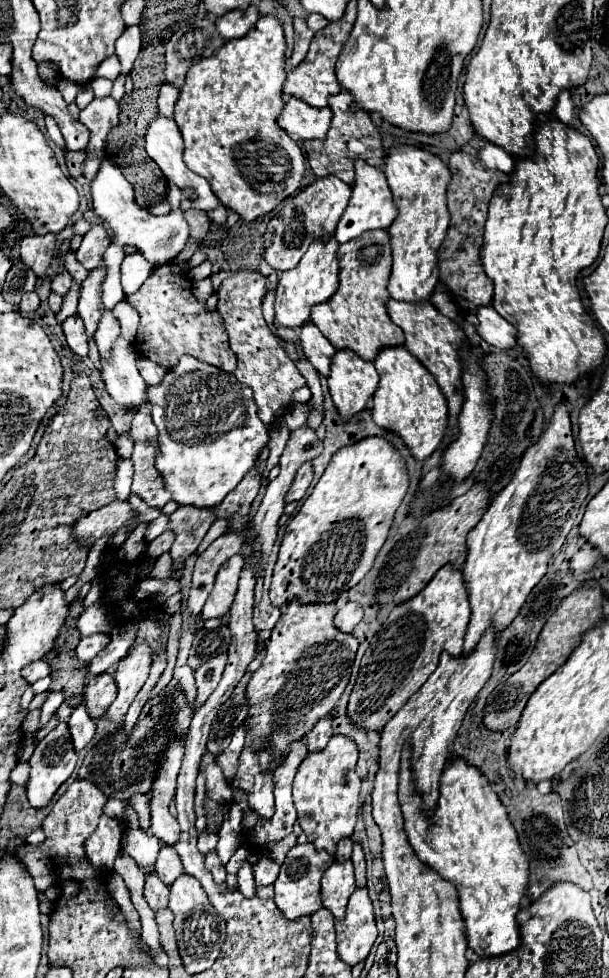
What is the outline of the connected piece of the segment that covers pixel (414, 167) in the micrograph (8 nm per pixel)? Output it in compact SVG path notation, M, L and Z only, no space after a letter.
M397 144L389 148L383 172L393 192L393 202L399 210L395 222L389 226L393 250L393 268L387 286L389 294L395 300L427 300L439 278L437 248L441 246L449 226L447 184L451 180L451 170L439 156L423 148Z

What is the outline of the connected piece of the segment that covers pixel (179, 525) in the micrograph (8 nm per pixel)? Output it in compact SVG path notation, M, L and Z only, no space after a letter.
M179 506L169 516L169 520L171 520L169 528L177 534L177 540L171 546L171 558L177 560L177 576L181 578L187 558L195 554L199 542L203 540L215 518L211 510L199 510L195 506Z

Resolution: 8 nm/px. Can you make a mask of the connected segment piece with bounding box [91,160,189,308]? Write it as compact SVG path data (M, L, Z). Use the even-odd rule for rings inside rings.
M101 160L101 168L97 170L97 176L91 180L91 196L93 196L93 206L95 212L111 226L111 230L115 232L115 238L111 242L111 246L105 250L103 260L105 260L105 280L103 280L103 304L105 308L113 308L117 302L121 302L125 294L120 281L121 258L125 256L123 246L135 246L141 248L143 256L153 264L153 266L161 266L171 262L185 246L187 238L189 238L189 226L183 218L183 210L179 206L181 200L181 190L173 184L167 186L167 196L165 200L171 206L171 212L167 216L153 216L149 214L147 208L139 208L133 200L133 188L131 184L125 180L125 176L121 174L121 170L117 166L113 166L109 160Z

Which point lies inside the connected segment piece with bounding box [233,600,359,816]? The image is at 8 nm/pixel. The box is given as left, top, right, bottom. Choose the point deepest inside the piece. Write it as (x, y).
(308, 663)

